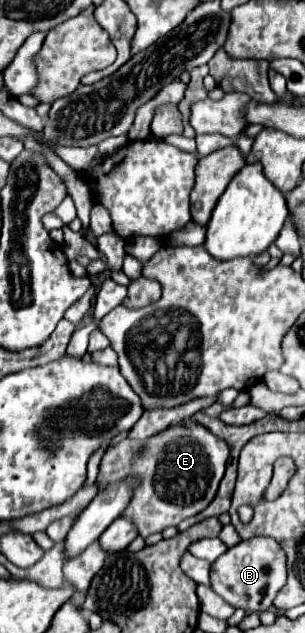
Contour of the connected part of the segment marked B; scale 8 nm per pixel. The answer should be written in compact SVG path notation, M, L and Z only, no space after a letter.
M251 538L241 540L237 546L229 548L219 556L209 570L211 588L233 608L243 608L245 612L263 612L273 606L273 598L287 582L287 556L277 540L271 538Z

